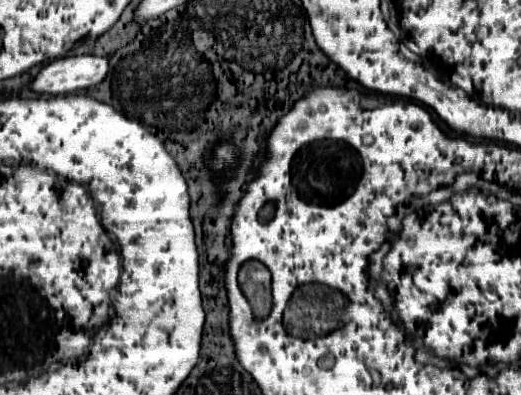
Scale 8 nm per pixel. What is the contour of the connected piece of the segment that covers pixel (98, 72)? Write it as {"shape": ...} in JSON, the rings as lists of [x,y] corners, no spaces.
{"shape":[[[96,55],[64,57],[46,65],[32,81],[32,91],[66,95],[98,85],[108,75],[108,59]]]}

